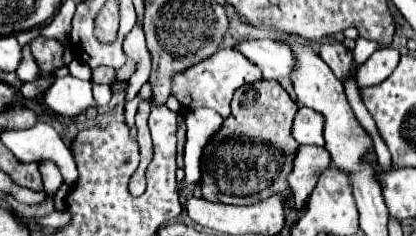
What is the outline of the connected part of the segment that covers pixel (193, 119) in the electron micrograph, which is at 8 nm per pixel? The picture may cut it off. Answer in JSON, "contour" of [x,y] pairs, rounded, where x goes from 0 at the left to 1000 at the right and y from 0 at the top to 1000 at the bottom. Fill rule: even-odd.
{"contour":[[[466,458],[447,483],[447,627],[442,627],[442,788],[466,780],[486,754],[486,653],[510,576],[534,542],[538,500],[505,458]]]}

